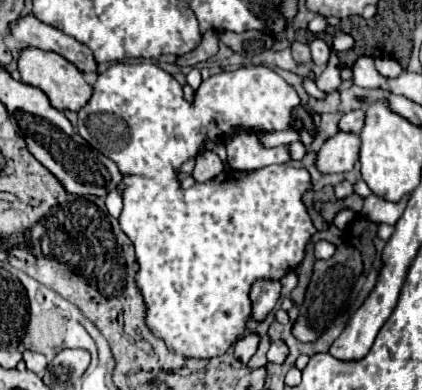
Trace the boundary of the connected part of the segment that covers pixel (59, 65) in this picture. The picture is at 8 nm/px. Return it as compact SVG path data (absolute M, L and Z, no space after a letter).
M25 48L19 58L19 72L21 72L21 80L25 84L41 88L47 94L51 106L61 112L65 112L65 110L79 112L79 108L83 108L87 104L87 100L91 98L91 92L93 92L93 86L83 78L83 74L71 62L67 62L63 56L59 56L55 52L45 52L39 48Z

